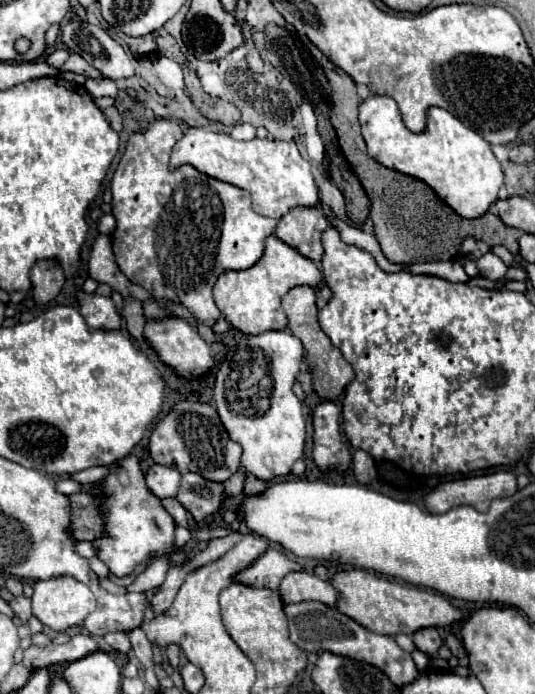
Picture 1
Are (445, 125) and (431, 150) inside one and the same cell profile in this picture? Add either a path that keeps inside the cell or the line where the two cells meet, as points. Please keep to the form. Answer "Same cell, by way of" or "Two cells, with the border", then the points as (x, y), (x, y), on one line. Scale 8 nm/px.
Same cell, by way of (435, 137)

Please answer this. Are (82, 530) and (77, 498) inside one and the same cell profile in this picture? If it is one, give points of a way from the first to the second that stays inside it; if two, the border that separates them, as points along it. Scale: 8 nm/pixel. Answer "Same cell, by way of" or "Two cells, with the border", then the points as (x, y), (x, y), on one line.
Same cell, by way of (75, 514)

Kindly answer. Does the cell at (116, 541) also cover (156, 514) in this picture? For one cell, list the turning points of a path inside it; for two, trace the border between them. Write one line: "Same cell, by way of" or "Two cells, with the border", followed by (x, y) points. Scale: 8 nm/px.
Same cell, by way of (119, 543), (128, 527)

